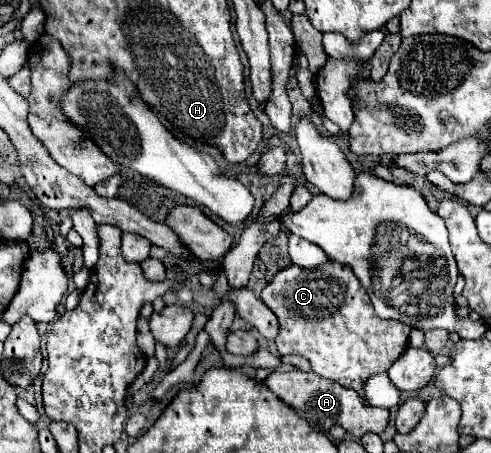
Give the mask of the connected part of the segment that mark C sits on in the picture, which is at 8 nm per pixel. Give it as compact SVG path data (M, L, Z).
M328 260L326 264L322 264L318 268L312 268L312 270L296 266L296 264L280 270L270 280L270 284L262 290L260 300L278 318L280 332L276 336L276 346L278 346L280 356L298 354L298 356L308 358L314 374L318 374L322 378L328 378L328 380L334 380L334 382L338 382L346 388L356 390L362 396L366 406L370 406L370 402L364 396L366 380L374 374L386 372L398 360L398 356L408 348L410 328L402 322L396 322L396 320L378 318L374 308L372 308L372 302L370 302L368 294L364 292L362 284L354 276L352 268L342 266L338 262L332 262L332 260Z

